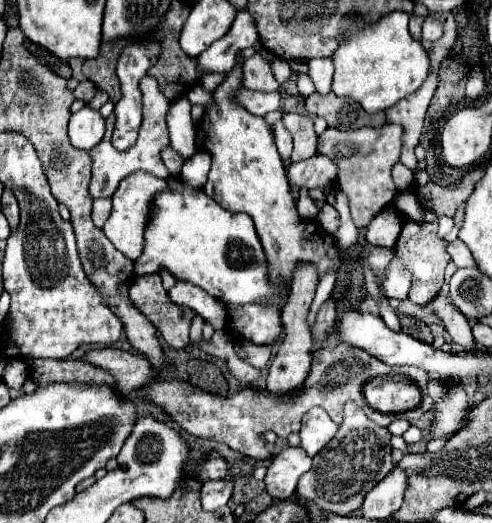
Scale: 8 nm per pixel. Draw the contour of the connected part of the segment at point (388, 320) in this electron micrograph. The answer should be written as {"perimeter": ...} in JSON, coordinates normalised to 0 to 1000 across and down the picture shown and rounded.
{"perimeter":[[[774,566],[778,570],[778,581],[774,581],[774,589],[770,589],[770,597],[774,597],[774,608],[778,608],[778,616],[803,635],[803,631],[815,631],[815,616],[811,616],[811,608],[807,608],[807,600],[787,585],[787,577],[783,577],[783,566]]]}

